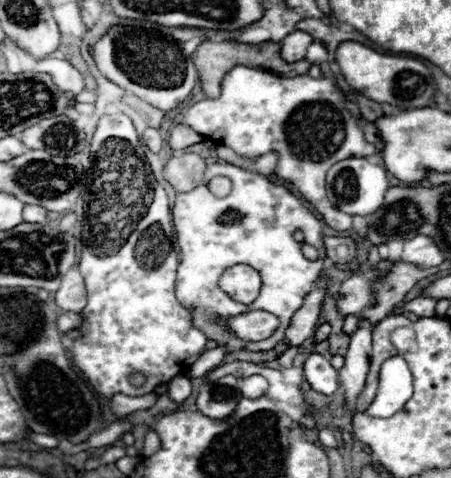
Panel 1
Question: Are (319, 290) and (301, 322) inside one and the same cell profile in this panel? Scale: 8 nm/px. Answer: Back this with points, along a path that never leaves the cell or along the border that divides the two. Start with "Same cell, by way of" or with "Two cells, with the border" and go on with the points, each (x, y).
Same cell, by way of (313, 308)

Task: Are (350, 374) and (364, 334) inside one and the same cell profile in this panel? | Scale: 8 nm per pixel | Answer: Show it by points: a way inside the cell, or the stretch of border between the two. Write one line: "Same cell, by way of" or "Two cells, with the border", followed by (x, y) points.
Same cell, by way of (354, 354)

